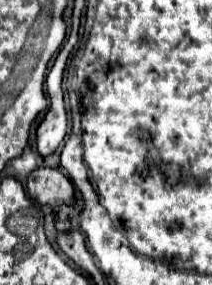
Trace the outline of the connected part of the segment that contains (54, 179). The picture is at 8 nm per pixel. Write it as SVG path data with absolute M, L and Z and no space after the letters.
M35 169L27 179L27 193L37 203L49 203L53 213L75 203L75 189L71 181L57 169Z

